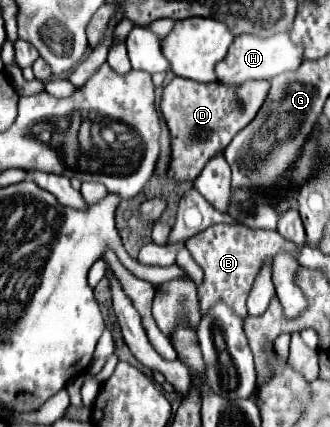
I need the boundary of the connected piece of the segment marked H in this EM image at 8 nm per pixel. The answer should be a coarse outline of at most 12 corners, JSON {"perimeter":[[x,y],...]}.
{"perimeter":[[291,30],[241,34],[219,82],[271,80],[303,62]]}

